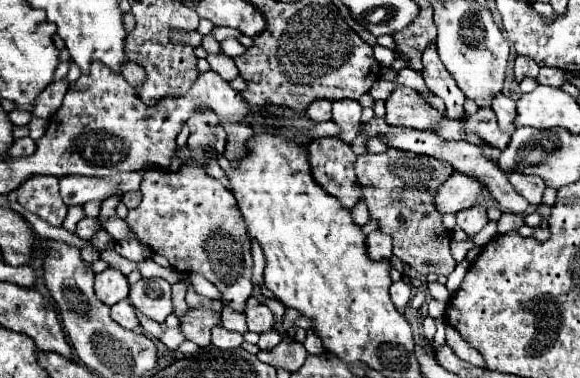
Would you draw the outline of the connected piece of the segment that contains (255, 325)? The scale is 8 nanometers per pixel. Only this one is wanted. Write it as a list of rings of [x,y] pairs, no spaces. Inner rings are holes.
[[[249,306],[245,310],[245,316],[247,316],[247,326],[251,332],[265,332],[265,330],[275,330],[277,328],[277,320],[275,320],[275,314],[267,308],[267,306]]]

